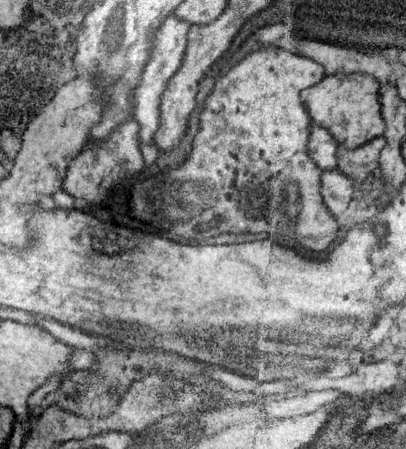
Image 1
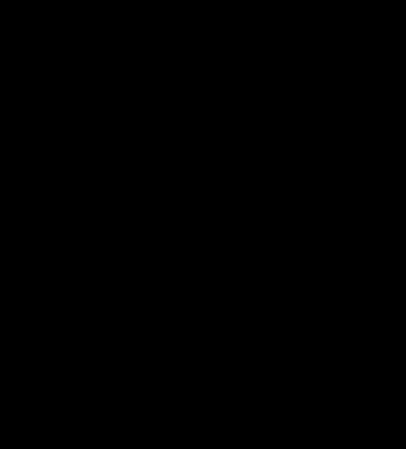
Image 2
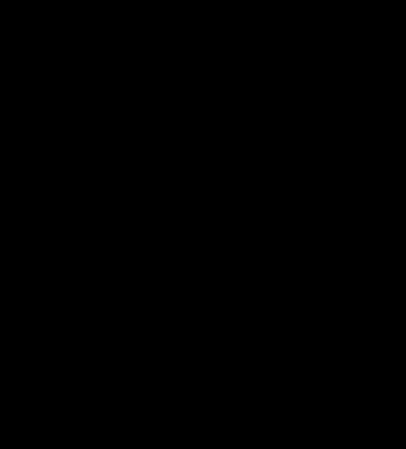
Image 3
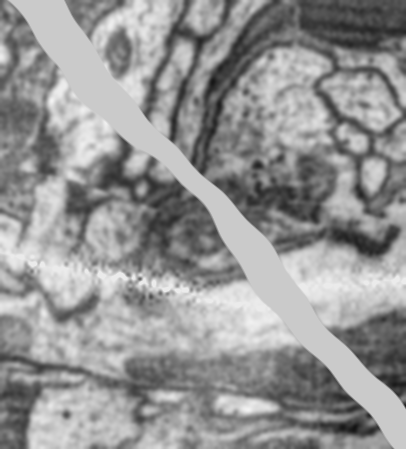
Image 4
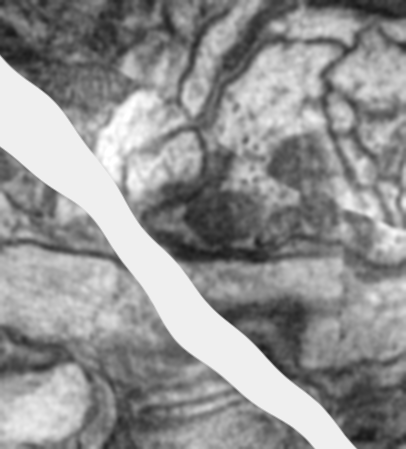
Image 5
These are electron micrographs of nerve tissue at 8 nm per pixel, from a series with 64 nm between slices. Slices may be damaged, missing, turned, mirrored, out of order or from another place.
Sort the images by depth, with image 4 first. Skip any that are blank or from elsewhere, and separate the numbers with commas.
4, 1, 5

